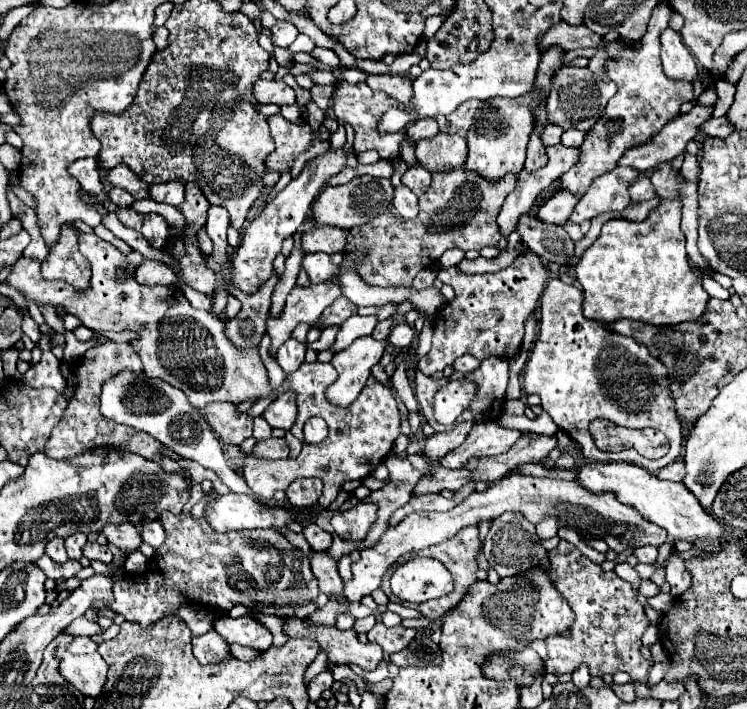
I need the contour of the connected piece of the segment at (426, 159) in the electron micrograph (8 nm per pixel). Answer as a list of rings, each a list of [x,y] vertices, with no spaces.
[[[440,132],[432,140],[418,140],[416,144],[416,158],[430,172],[462,166],[466,162],[466,154],[466,140],[456,134]]]

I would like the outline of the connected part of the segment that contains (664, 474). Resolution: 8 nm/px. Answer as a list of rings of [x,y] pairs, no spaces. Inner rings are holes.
[[[676,460],[672,464],[668,464],[664,470],[658,472],[658,478],[660,480],[670,480],[670,482],[682,482],[684,480],[684,460]]]

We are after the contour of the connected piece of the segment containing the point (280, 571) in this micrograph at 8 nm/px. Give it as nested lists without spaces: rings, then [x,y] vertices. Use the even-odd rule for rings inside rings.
[[[162,514],[160,518],[166,530],[166,542],[156,548],[154,556],[146,572],[136,574],[134,584],[114,584],[114,602],[106,608],[124,616],[126,620],[138,622],[142,628],[150,626],[162,616],[174,614],[178,606],[186,602],[200,602],[208,606],[222,606],[230,610],[236,604],[244,604],[248,608],[260,610],[264,614],[292,614],[304,618],[316,610],[318,586],[316,576],[310,570],[308,556],[292,546],[280,532],[276,530],[240,530],[240,532],[226,532],[218,534],[206,522],[206,516],[194,518],[192,514]]]

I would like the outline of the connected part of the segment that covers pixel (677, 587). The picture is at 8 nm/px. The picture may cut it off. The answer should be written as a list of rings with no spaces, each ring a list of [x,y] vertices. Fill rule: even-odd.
[[[676,556],[668,558],[668,564],[666,564],[666,582],[670,584],[674,598],[684,594],[692,586],[692,576],[688,574],[682,558],[676,558]]]

